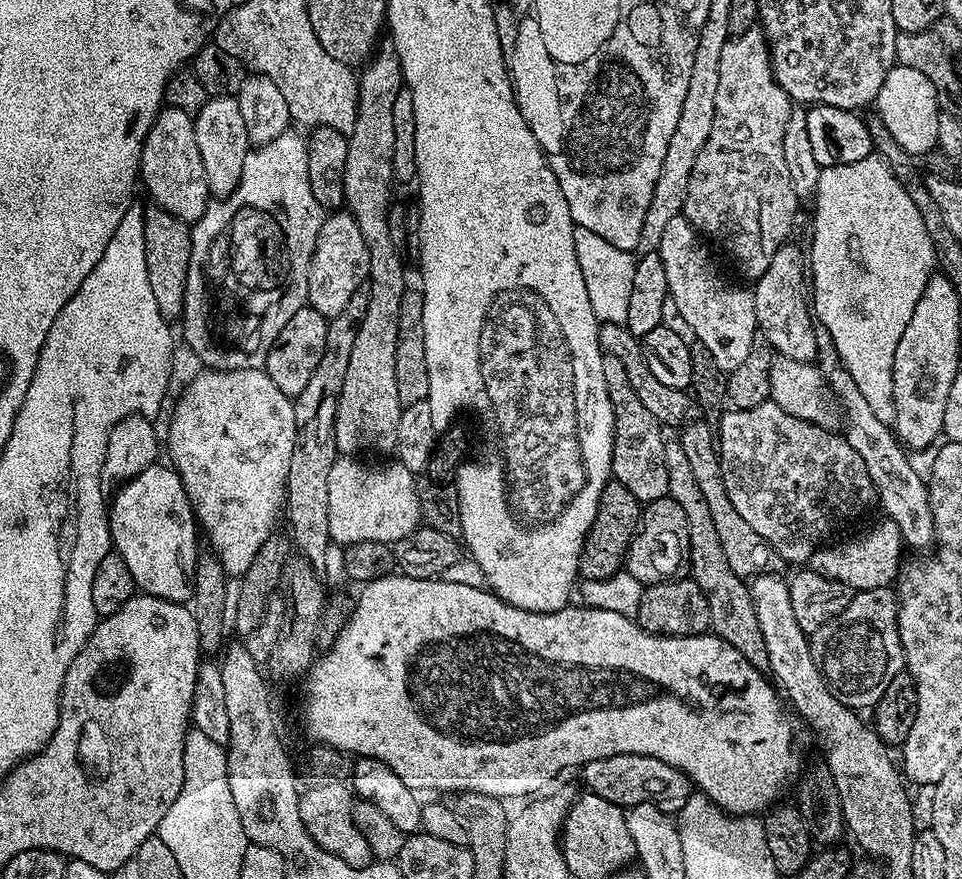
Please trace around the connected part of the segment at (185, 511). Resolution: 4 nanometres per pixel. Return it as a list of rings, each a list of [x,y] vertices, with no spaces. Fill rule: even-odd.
[[[157,462],[151,464],[142,474],[132,480],[119,485],[107,505],[108,525],[112,535],[114,551],[120,555],[122,562],[134,574],[134,582],[141,593],[157,596],[163,600],[184,602],[192,594],[192,575],[196,569],[196,532],[198,536],[198,521],[192,510],[192,503],[188,500],[186,490],[180,481],[176,469],[167,463]]]

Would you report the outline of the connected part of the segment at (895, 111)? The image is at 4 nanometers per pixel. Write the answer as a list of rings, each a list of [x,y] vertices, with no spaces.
[[[902,63],[893,66],[886,74],[886,82],[882,82],[882,90],[878,90],[874,108],[902,150],[913,158],[920,158],[936,148],[938,118],[942,109],[930,78],[926,78],[922,70],[914,70]]]

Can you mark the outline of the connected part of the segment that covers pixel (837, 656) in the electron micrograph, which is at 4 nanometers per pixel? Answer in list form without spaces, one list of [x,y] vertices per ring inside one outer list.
[[[891,587],[857,591],[842,610],[826,626],[811,633],[814,662],[825,682],[847,708],[875,709],[886,694],[890,682],[905,671],[904,647],[896,625],[896,597]]]

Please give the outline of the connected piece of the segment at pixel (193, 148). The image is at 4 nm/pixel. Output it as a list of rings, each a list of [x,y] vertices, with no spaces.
[[[165,107],[156,116],[156,121],[150,126],[150,130],[144,139],[144,148],[140,152],[139,179],[148,187],[152,195],[151,203],[169,212],[174,218],[184,221],[191,226],[202,218],[210,199],[208,183],[206,182],[206,170],[202,170],[202,154],[198,154],[198,138],[194,134],[194,120],[191,115],[177,108]]]

